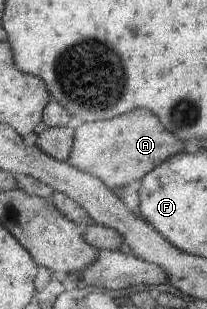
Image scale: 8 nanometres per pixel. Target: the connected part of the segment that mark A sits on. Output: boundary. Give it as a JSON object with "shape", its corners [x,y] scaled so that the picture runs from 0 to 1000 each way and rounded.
{"shape":[[[671,350],[662,362],[575,375],[556,388],[415,395],[377,408],[348,505],[324,531],[478,573],[531,612],[604,608],[609,595],[686,583],[754,537],[884,485],[889,453],[816,427],[729,356]]]}

